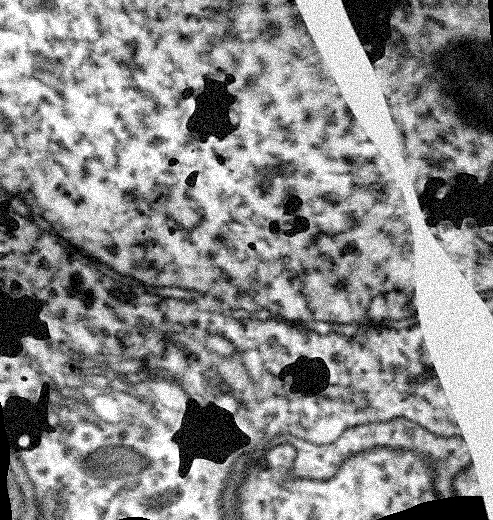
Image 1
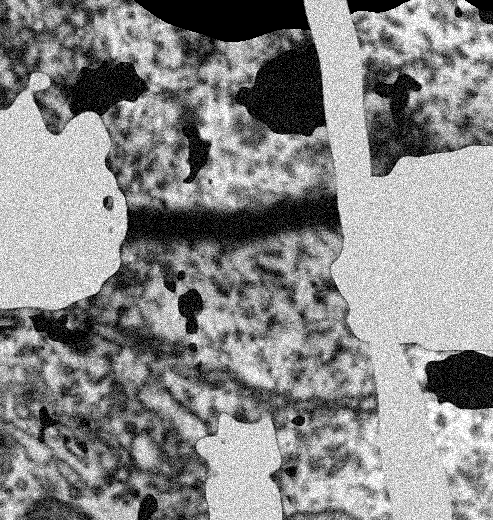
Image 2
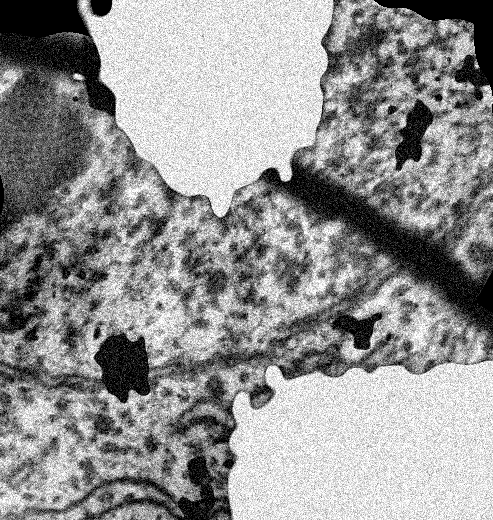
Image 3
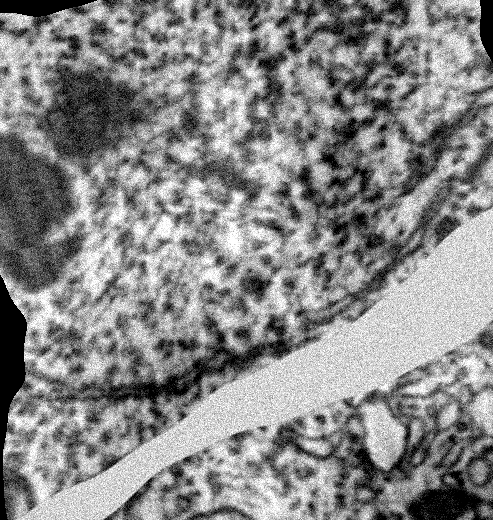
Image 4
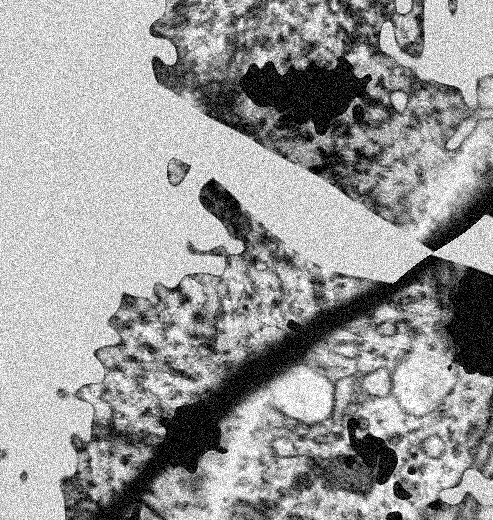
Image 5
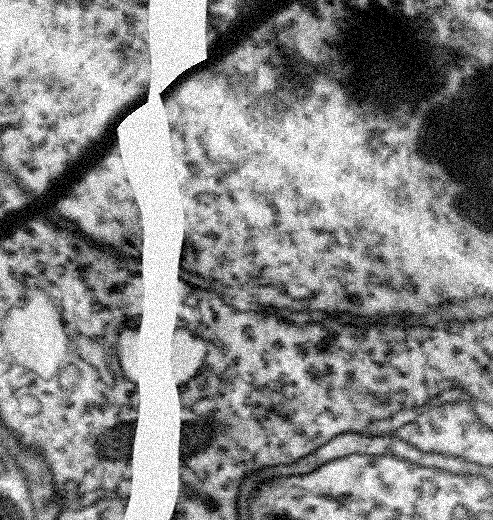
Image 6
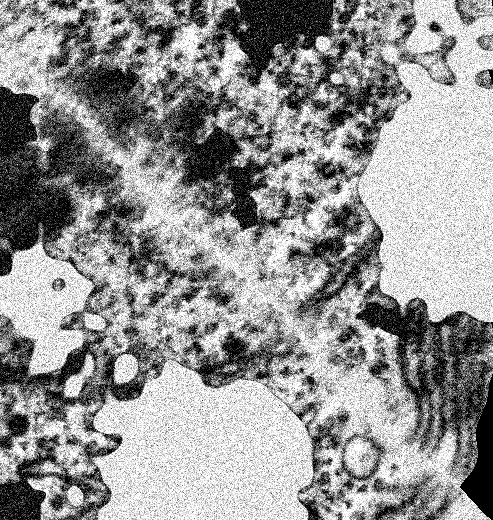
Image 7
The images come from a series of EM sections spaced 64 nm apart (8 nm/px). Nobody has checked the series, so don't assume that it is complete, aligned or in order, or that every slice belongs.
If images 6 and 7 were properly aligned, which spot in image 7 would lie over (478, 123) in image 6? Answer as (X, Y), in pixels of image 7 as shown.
(12, 191)

